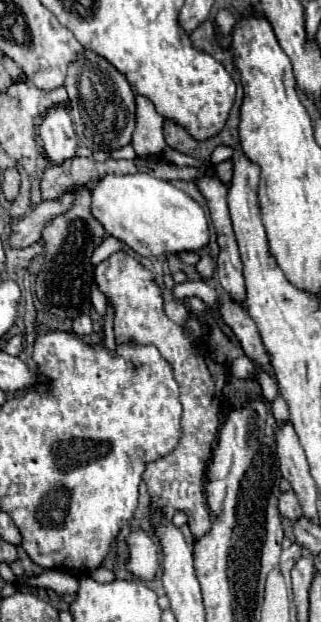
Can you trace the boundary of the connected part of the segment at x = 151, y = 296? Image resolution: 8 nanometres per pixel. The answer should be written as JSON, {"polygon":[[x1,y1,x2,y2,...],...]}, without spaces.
{"polygon":[[119,250,105,258,95,268,95,282,115,308,117,342,133,340,137,344,153,344,159,348,161,356,173,366,183,404,183,436,179,446,169,456,147,464,143,482,147,484,151,508,161,508,169,520,177,510,183,510,189,516,189,528,193,532,193,538,201,538,211,528,211,516,205,502,203,484,219,430,219,392,225,384,225,368,207,356,207,348,203,344,193,346,195,340,201,342,201,334,207,330,207,326,201,326,197,318,191,316,191,334,185,334,175,322,171,322,163,312,163,298,153,274,127,252]]}

